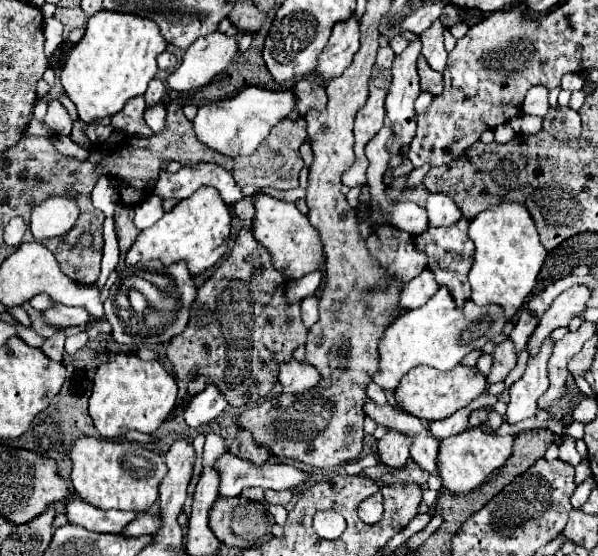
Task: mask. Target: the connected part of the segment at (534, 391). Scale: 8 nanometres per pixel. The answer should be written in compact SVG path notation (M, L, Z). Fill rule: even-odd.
M550 338L544 342L538 356L528 360L526 372L520 380L510 386L510 402L506 412L506 422L516 424L538 412L538 398L548 390L548 358L552 354Z

